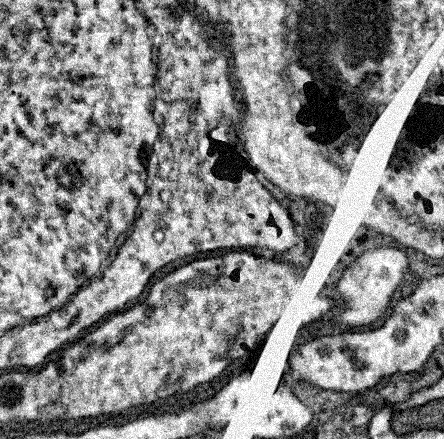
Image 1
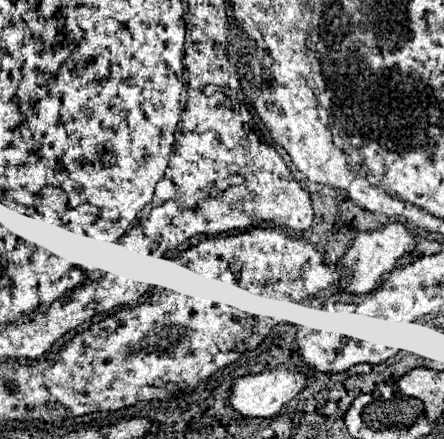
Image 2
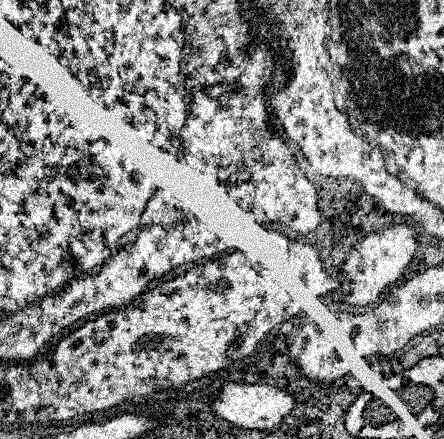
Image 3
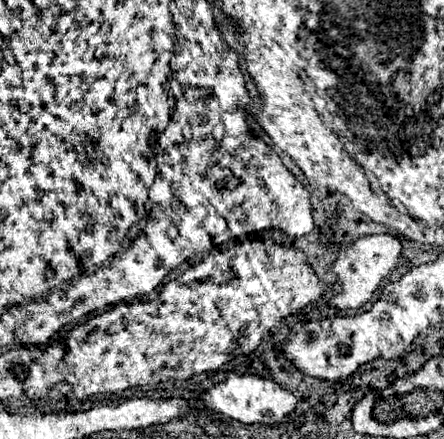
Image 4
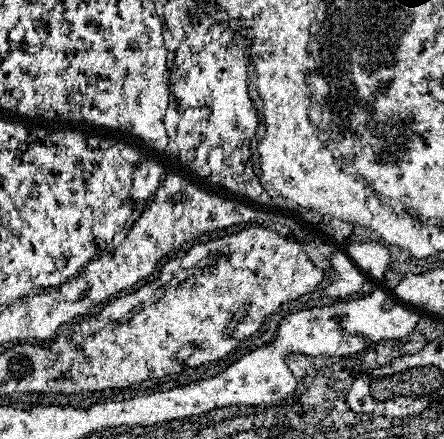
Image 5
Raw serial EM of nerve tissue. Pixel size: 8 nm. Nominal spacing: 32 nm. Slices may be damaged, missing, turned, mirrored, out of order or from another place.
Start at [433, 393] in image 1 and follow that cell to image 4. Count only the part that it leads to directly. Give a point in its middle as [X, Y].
[412, 408]

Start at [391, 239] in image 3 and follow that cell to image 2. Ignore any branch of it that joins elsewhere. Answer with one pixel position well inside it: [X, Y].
[374, 254]

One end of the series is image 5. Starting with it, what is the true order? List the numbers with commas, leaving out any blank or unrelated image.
5, 1, 4, 3, 2

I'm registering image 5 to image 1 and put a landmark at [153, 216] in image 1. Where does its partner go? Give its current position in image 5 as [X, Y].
[177, 185]

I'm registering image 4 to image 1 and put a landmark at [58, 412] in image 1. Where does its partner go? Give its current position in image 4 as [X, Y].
[65, 390]

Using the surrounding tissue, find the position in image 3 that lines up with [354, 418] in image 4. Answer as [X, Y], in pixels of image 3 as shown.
[346, 420]

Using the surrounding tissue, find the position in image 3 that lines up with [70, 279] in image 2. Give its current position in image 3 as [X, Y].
[64, 271]

